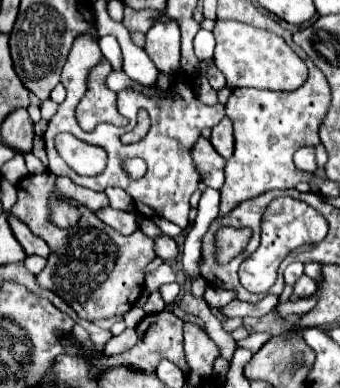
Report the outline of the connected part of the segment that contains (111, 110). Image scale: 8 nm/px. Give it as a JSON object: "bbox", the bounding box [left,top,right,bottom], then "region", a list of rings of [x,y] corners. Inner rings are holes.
{"bbox":[76,57,125,131],"region":[[[105,57],[89,71],[87,91],[76,108],[78,124],[84,131],[93,131],[103,121],[117,127],[125,125],[125,117],[121,117],[115,107],[117,95],[105,87],[105,77],[111,71],[111,63]]]}

